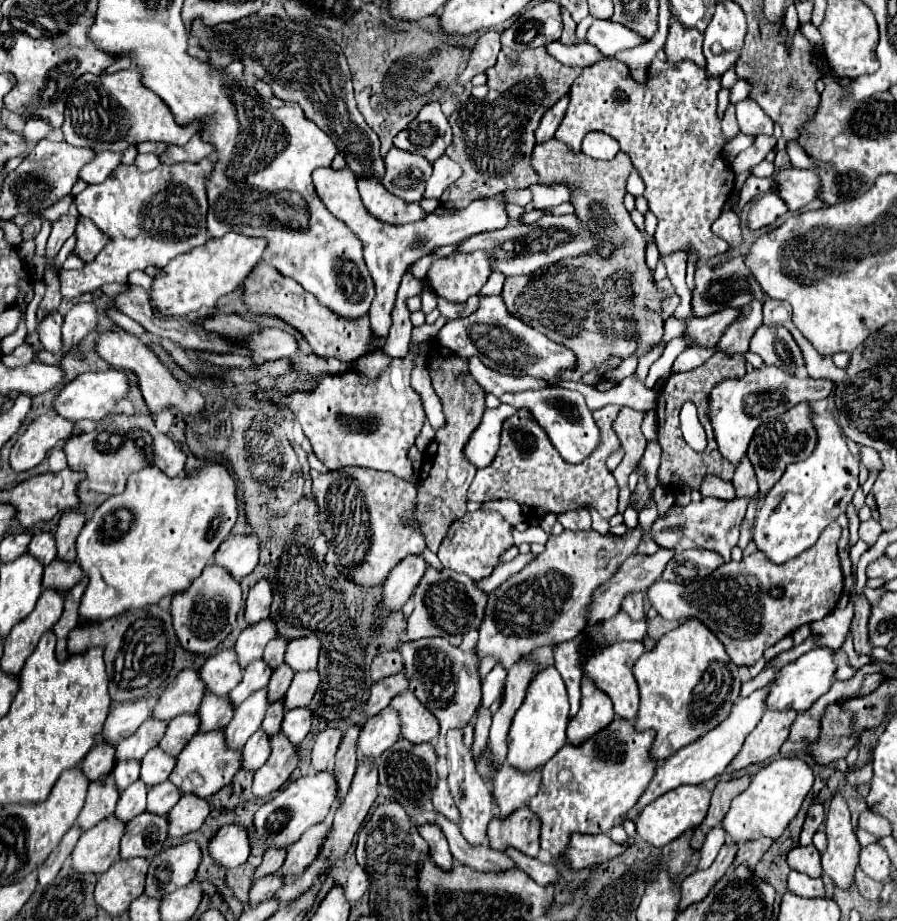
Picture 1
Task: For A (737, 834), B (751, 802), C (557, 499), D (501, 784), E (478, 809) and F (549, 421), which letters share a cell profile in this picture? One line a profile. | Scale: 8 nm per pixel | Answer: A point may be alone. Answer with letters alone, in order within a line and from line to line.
A B
C
D
E
F

